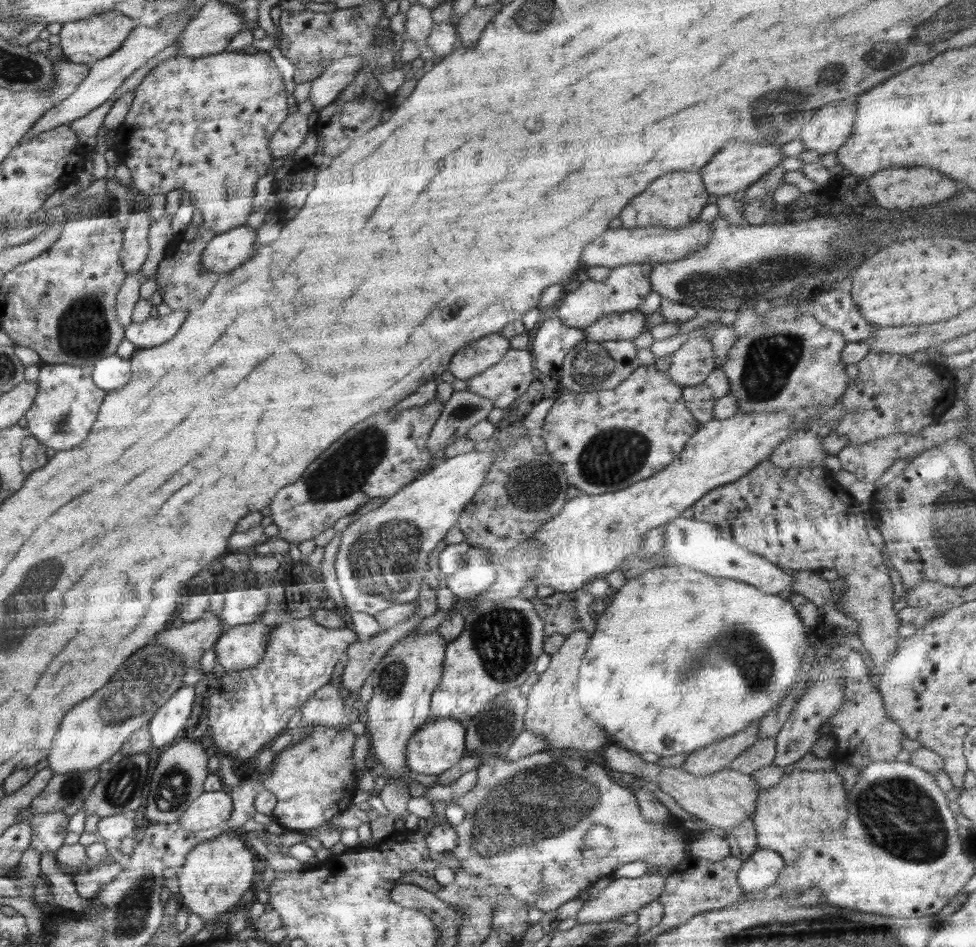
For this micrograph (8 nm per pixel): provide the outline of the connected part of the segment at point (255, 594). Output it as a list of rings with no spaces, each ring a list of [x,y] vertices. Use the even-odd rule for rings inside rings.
[[[238,574],[230,588],[226,590],[226,604],[218,618],[223,622],[223,632],[226,629],[250,624],[260,620],[265,615],[267,604],[266,592],[260,588],[254,588],[250,584],[252,576]]]

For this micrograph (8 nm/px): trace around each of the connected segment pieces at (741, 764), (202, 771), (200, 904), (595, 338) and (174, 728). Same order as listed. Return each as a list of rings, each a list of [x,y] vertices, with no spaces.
[[[774,738],[760,739],[730,762],[729,768],[745,775],[755,773],[758,769],[763,769],[773,764],[776,754],[775,748]]]
[[[182,739],[160,755],[149,784],[145,813],[147,823],[171,824],[182,818],[186,808],[203,793],[203,782],[210,774],[209,757],[196,739]]]
[[[241,831],[224,832],[218,838],[198,844],[177,869],[180,905],[202,919],[218,920],[222,912],[238,904],[243,894],[252,887],[252,878],[256,874],[254,856],[257,855],[246,845]]]
[[[638,310],[607,314],[600,318],[600,320],[593,322],[588,329],[584,330],[584,338],[588,342],[598,343],[617,339],[632,341],[647,330],[646,326],[644,326],[645,318],[646,315]]]
[[[182,685],[157,711],[147,724],[151,748],[171,743],[188,722],[195,699],[195,688]]]

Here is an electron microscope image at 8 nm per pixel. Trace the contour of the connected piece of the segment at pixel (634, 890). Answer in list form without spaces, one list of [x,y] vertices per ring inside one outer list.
[[[653,870],[646,876],[640,876],[640,878],[613,878],[613,881],[600,891],[596,897],[585,901],[583,907],[577,912],[577,924],[610,921],[627,912],[636,912],[645,904],[657,900],[662,894],[665,880],[665,872],[658,870]]]

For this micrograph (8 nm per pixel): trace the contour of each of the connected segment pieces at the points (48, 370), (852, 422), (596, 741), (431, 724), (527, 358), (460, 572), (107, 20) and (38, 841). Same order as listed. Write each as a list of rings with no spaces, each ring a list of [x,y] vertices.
[[[40,365],[40,376],[36,382],[39,386],[35,404],[26,415],[28,430],[40,442],[54,450],[68,450],[78,446],[90,432],[102,400],[107,397],[107,391],[101,390],[94,382],[93,368],[64,365]]]
[[[869,352],[856,364],[860,378],[852,383],[840,399],[844,415],[831,433],[843,434],[848,445],[866,444],[891,434],[918,434],[936,422],[952,407],[954,380],[948,372],[934,372],[929,365],[916,364],[908,355]]]
[[[577,630],[567,635],[564,644],[551,655],[551,661],[540,680],[528,696],[528,710],[524,716],[524,728],[530,730],[547,742],[547,750],[570,752],[574,755],[591,757],[600,748],[606,747],[606,736],[592,718],[588,718],[579,703],[577,680],[584,653],[588,648],[590,634]]]
[[[430,718],[426,725],[422,725],[421,729],[407,740],[407,765],[419,773],[439,775],[451,769],[465,754],[465,728],[457,719]]]
[[[510,349],[495,366],[468,380],[467,391],[488,399],[495,408],[506,409],[526,392],[533,379],[531,352]]]
[[[469,547],[466,561],[447,577],[447,587],[457,598],[475,598],[494,584],[498,568],[488,558],[485,549]]]
[[[111,10],[98,16],[62,24],[58,34],[60,36],[59,45],[67,60],[80,64],[89,64],[91,67],[101,58],[106,58],[115,50],[118,50],[124,44],[124,41],[131,36],[134,27],[135,23],[132,18],[120,14],[117,10]]]
[[[64,811],[38,814],[28,822],[32,829],[31,846],[38,850],[38,854],[56,854],[64,846],[69,825],[69,817]]]

